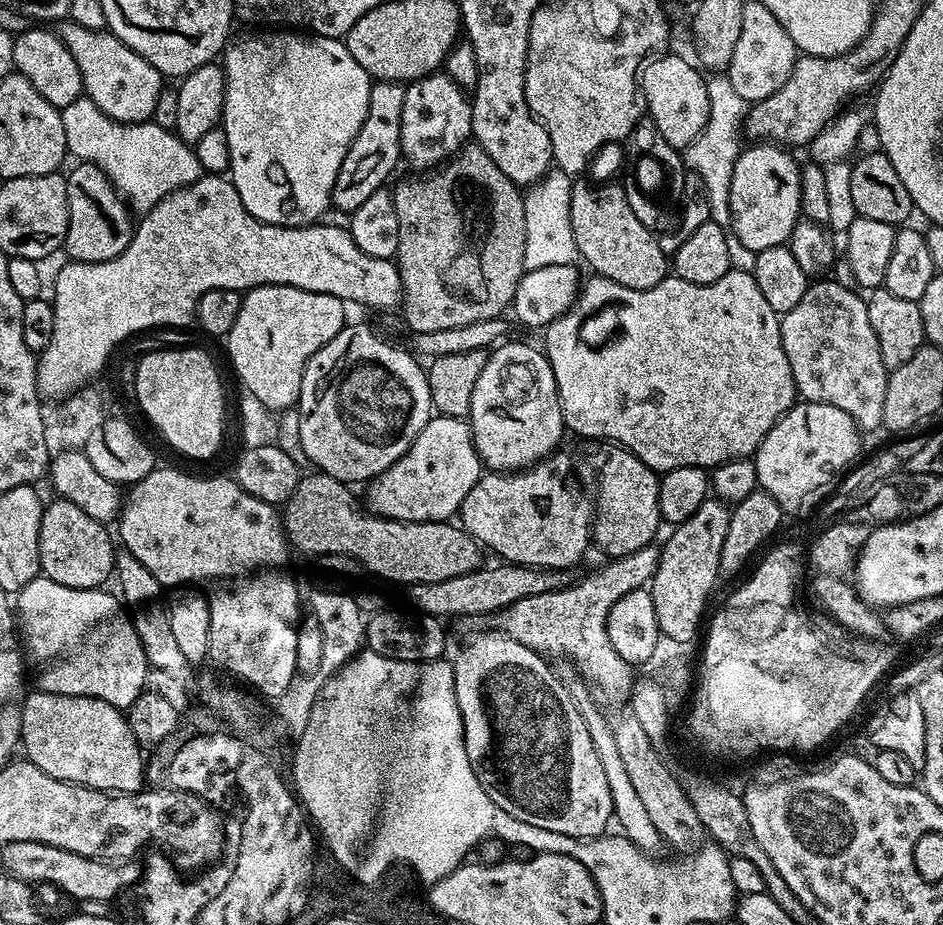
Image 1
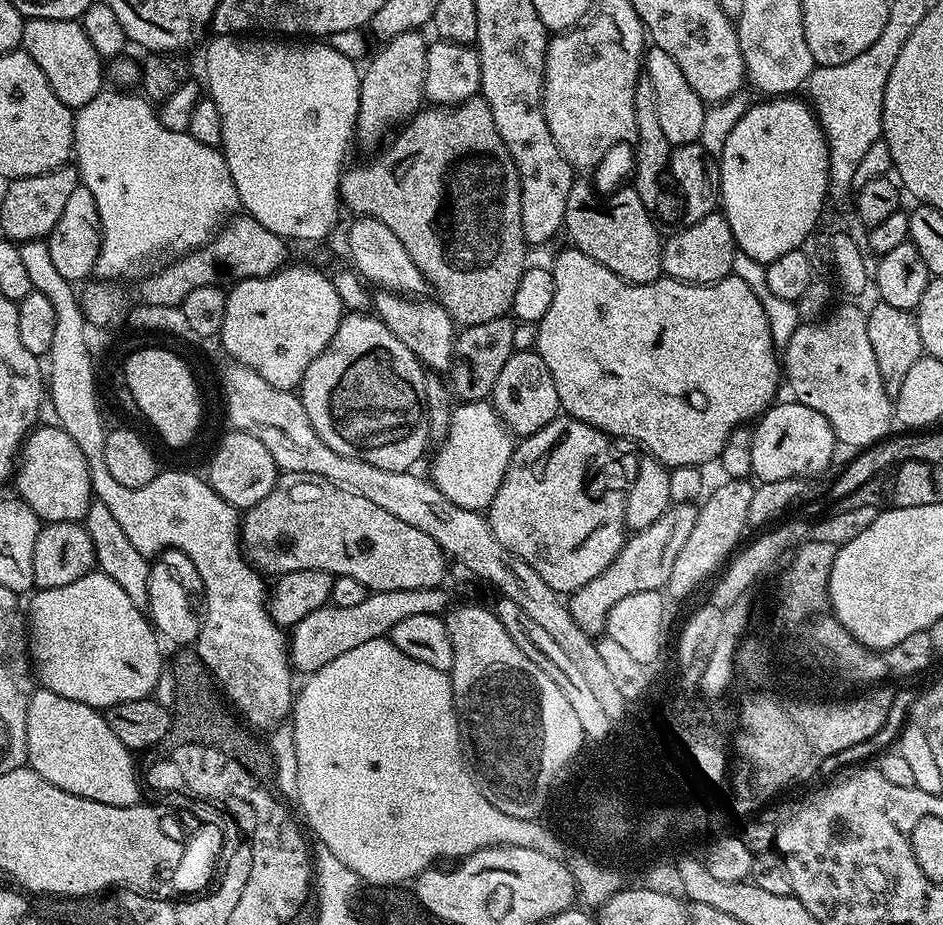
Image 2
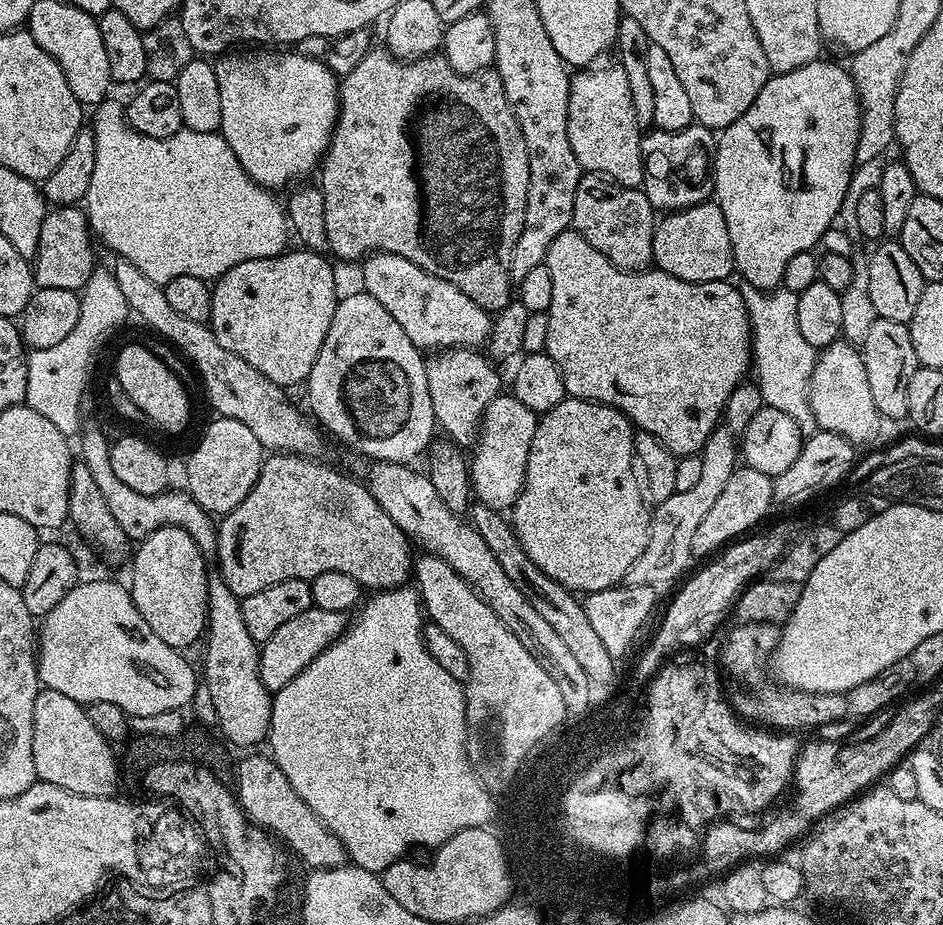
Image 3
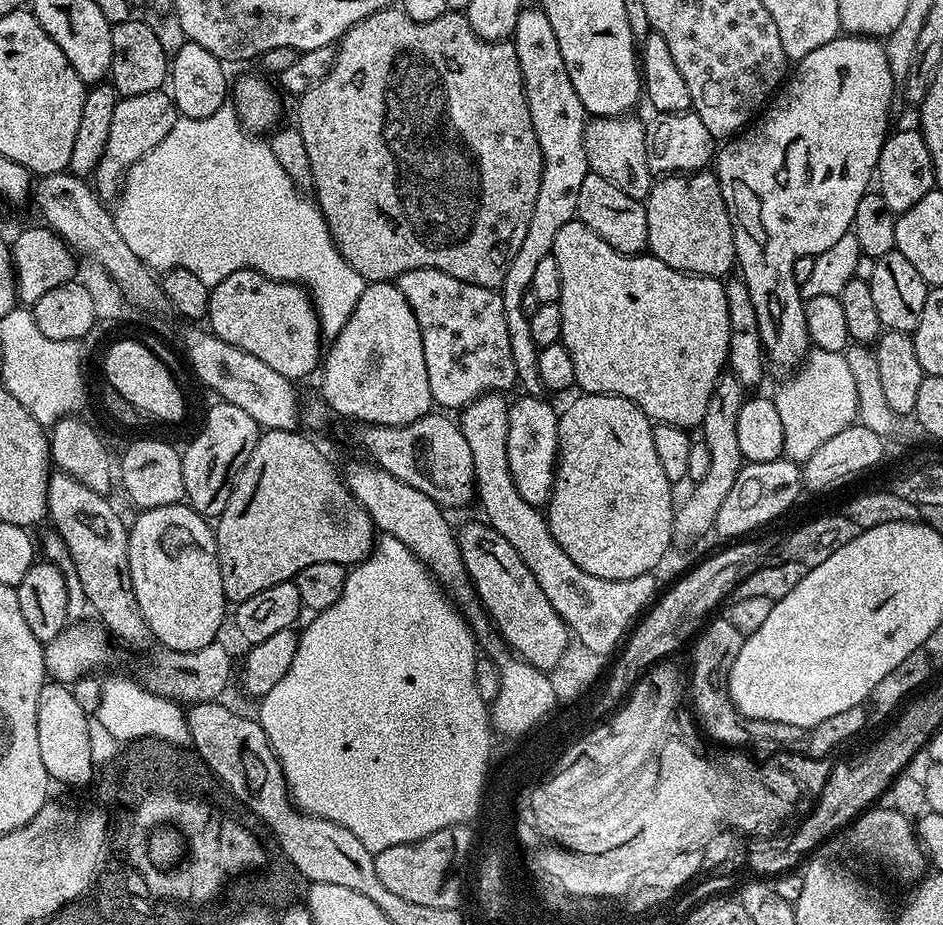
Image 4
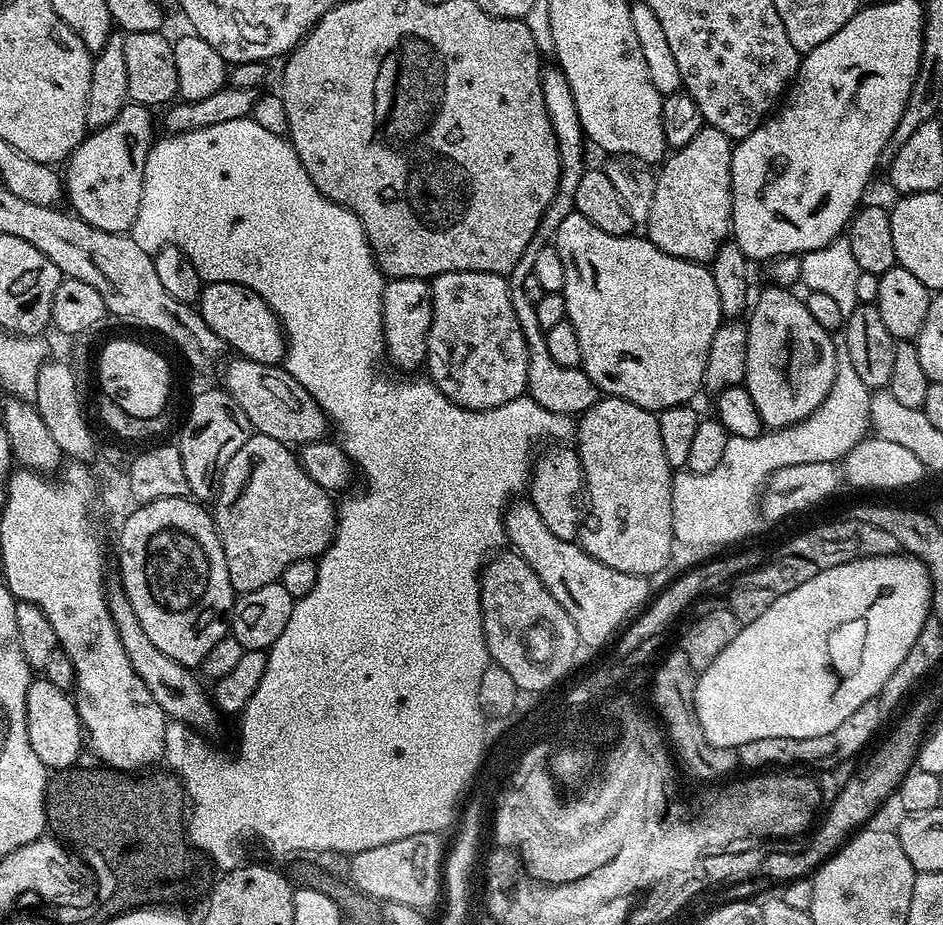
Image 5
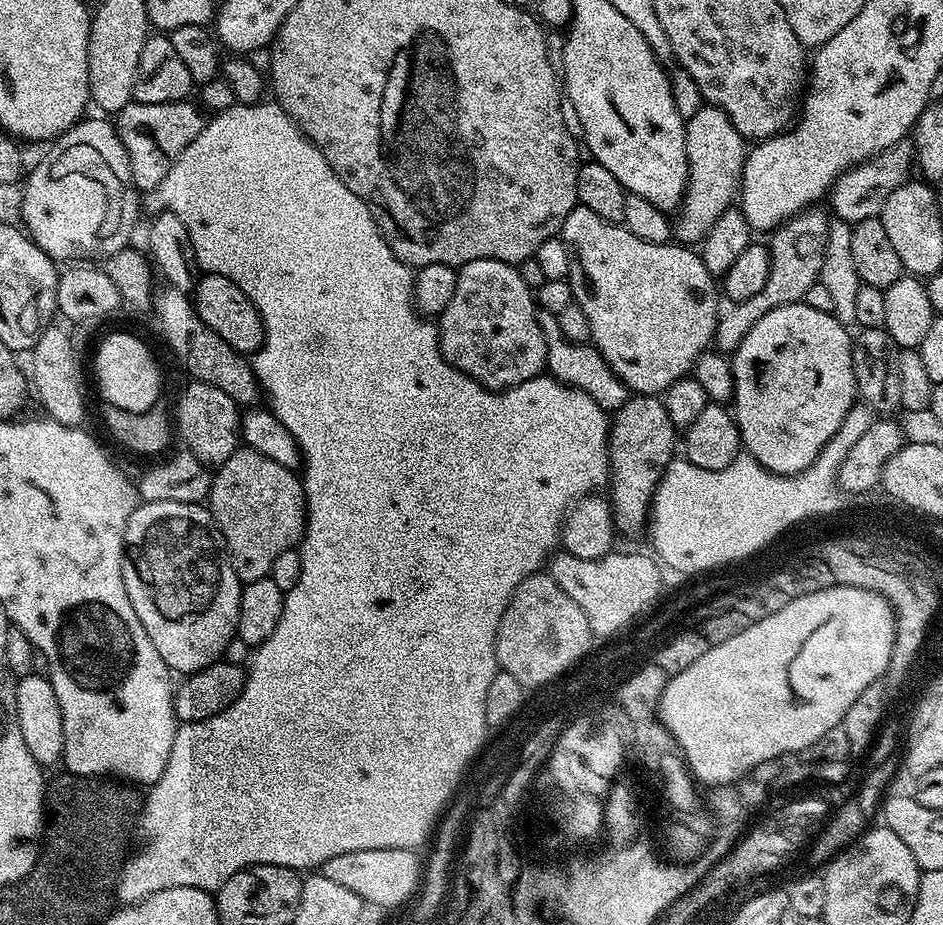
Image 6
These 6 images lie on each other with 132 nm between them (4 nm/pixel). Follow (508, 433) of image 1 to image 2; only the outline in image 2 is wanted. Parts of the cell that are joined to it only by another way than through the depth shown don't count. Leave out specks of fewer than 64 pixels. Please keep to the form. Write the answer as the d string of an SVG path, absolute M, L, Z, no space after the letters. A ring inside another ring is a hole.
M516 350L512 353L494 382L490 403L503 420L505 428L520 438L533 436L562 412L558 390L554 390L554 378L550 378L546 362L542 362L535 350Z

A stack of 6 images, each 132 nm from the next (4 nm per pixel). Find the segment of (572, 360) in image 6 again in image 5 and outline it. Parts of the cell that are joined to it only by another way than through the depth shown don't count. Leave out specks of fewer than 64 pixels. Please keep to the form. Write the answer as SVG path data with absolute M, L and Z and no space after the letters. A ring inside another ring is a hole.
M523 287L512 288L510 302L514 302L514 314L518 314L518 326L522 326L522 334L526 338L528 347L528 391L527 395L532 397L538 406L546 406L554 414L563 416L579 417L586 410L590 410L601 399L602 393L594 381L586 375L584 369L571 368L570 366L558 366L554 358L550 358L550 350L546 350L546 328L540 325L540 316L537 305L526 298Z

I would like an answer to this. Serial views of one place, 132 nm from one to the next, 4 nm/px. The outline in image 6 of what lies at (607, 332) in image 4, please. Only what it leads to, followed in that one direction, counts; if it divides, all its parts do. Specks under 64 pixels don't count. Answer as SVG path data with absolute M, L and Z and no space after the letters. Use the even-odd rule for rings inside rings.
M583 206L566 214L562 239L572 256L567 279L572 284L571 299L590 318L591 343L621 382L633 393L655 396L689 375L695 369L696 359L713 343L718 319L718 284L706 270L699 251L679 242L642 242L628 228L606 222Z

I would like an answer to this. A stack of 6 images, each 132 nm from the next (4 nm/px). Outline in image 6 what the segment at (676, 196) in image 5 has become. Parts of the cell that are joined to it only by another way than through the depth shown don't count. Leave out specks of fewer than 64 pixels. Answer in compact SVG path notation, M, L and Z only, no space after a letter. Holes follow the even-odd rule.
M705 103L698 114L687 117L684 137L688 185L684 191L684 201L674 216L674 236L685 246L696 246L704 239L710 226L718 222L722 213L737 203L740 179L744 173L746 141L738 134L738 130L734 130L734 122L726 118L724 111L709 103Z

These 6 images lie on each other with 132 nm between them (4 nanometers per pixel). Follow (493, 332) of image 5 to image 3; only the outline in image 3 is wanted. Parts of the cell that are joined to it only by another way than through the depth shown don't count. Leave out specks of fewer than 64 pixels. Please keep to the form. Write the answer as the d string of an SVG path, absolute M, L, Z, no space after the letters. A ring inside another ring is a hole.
M379 250L373 251L373 253L372 257L369 255L363 261L363 264L365 263L363 291L378 298L378 302L382 302L382 306L386 306L386 310L390 310L394 322L398 322L398 326L402 326L402 330L406 330L406 338L410 338L410 342L414 342L416 348L421 350L427 350L427 348L436 348L432 350L450 348L476 350L487 341L491 334L493 317L485 308L478 306L478 302L474 302L474 298L468 298L466 294L462 294L462 290L458 290L458 286L422 270L422 266L410 262L410 258L402 258L398 254Z

